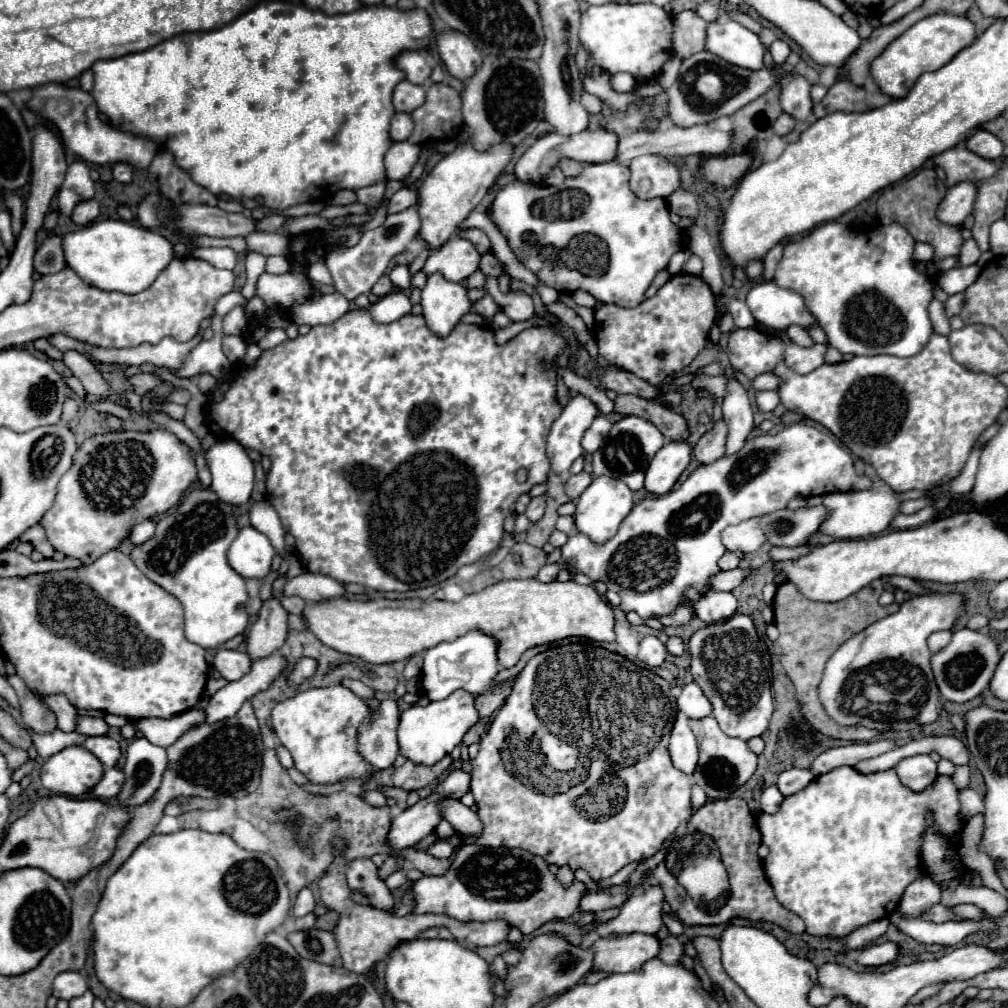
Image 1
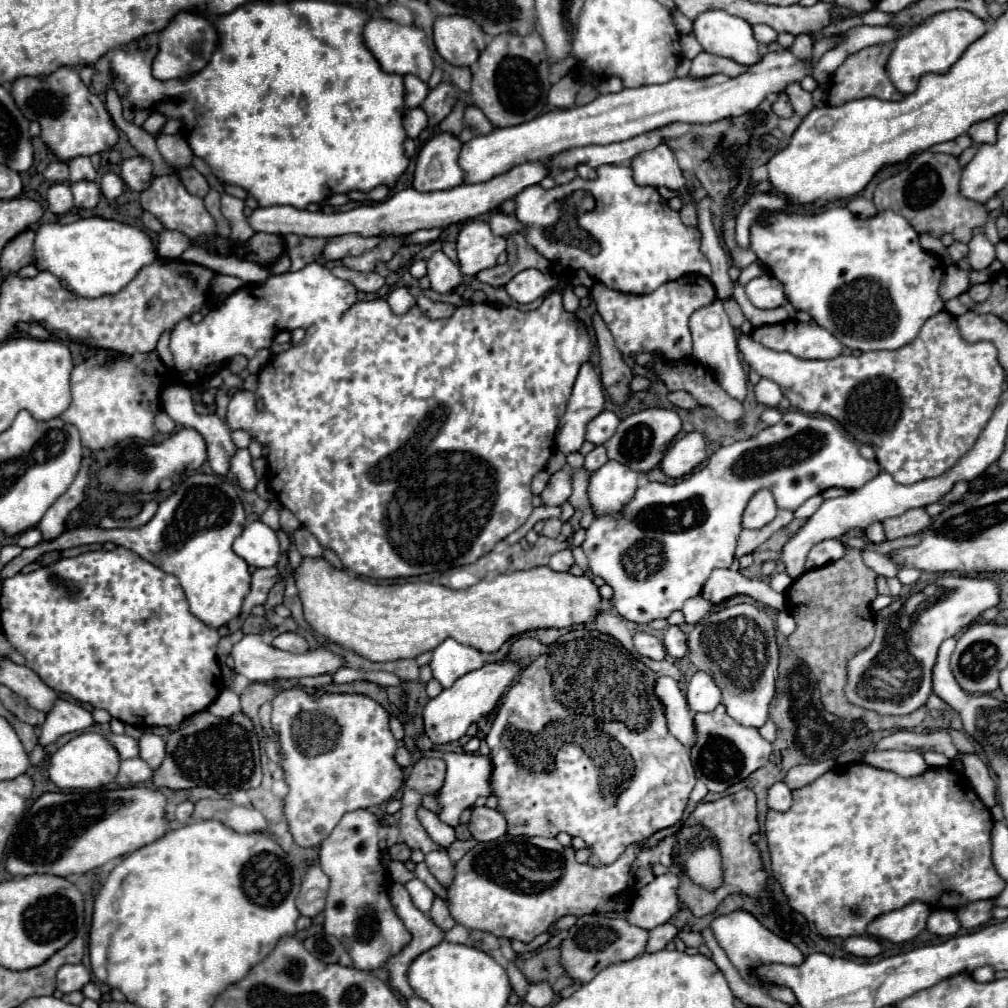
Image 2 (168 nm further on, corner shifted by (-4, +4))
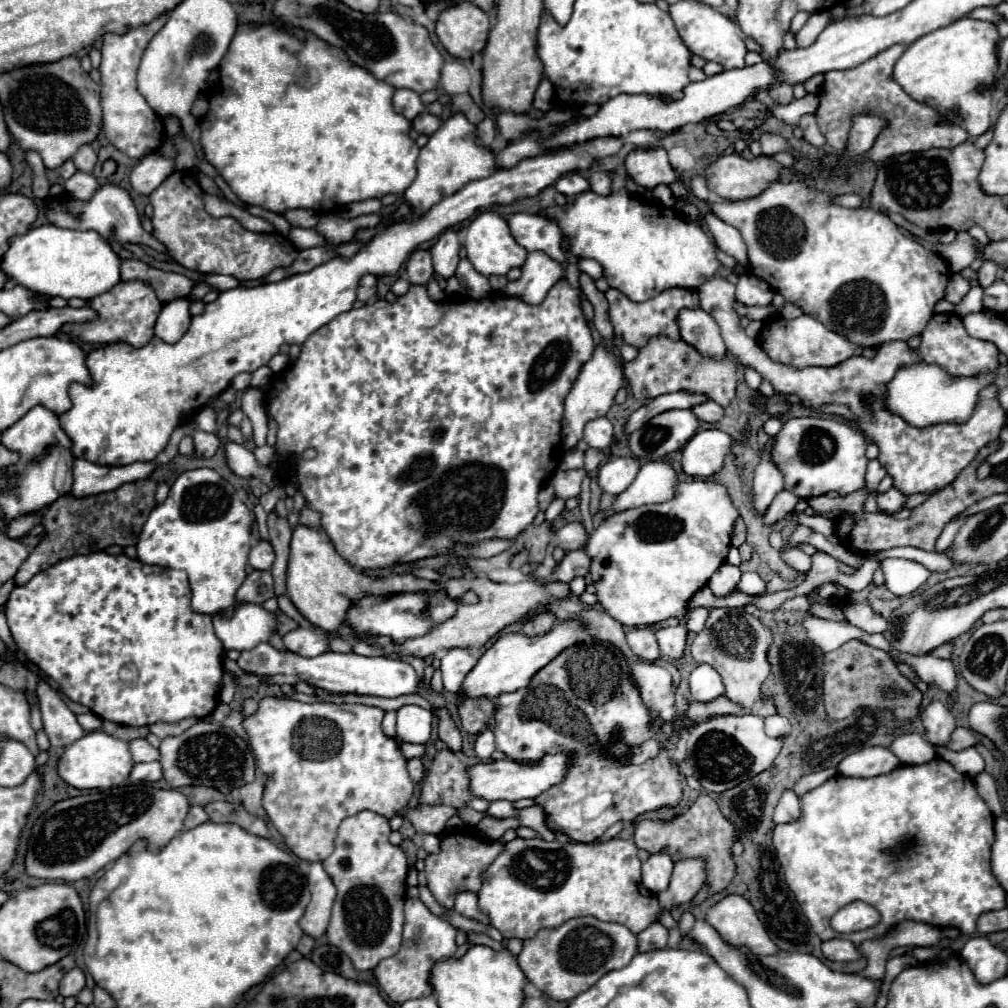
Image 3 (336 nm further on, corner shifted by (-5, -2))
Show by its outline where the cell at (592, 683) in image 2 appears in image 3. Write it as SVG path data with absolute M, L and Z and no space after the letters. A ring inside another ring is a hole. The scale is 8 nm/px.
M579 643L565 649L551 663L539 669L527 687L513 693L501 693L495 699L495 707L497 707L495 709L495 721L497 721L495 743L497 743L497 749L503 751L509 759L537 761L547 753L557 753L557 751L573 753L573 763L567 771L567 779L535 799L537 805L541 805L549 815L547 827L551 831L561 831L579 843L591 843L597 837L601 837L617 821L633 821L637 815L645 811L671 807L679 803L681 799L679 769L675 761L671 761L669 751L661 751L655 759L649 759L643 765L619 763L611 757L599 755L601 747L613 741L619 735L619 731L621 731L621 739L627 745L639 745L651 737L663 739L651 729L649 709L643 705L641 695L631 681L627 661L623 659L621 651L613 649L609 643L603 643L603 645ZM565 795L571 797L571 801L579 801L581 807L565 807Z

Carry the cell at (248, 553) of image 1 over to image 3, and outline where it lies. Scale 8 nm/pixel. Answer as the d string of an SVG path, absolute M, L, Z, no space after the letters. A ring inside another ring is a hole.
M259 541L249 551L249 565L253 569L265 569L265 571L269 571L273 567L273 561L275 561L275 553L273 553L273 547L267 541Z

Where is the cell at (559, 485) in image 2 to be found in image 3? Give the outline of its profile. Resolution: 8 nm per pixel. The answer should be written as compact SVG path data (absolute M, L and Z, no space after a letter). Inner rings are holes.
M573 469L573 471L555 471L551 477L551 483L555 487L555 495L561 499L577 497L581 491L581 481L585 479L585 469Z

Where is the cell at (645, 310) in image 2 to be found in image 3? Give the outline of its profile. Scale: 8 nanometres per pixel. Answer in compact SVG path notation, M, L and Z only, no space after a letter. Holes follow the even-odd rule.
M609 289L605 293L607 301L609 301L609 317L611 317L611 323L615 327L615 335L623 337L625 343L631 343L633 347L643 347L647 343L649 337L653 335L667 335L671 339L679 339L679 329L677 329L677 313L683 309L683 307L699 307L697 303L697 295L695 291L691 289L667 289L663 291L661 295L649 299L649 301L643 301L643 303L633 303L629 301L621 291L617 289Z

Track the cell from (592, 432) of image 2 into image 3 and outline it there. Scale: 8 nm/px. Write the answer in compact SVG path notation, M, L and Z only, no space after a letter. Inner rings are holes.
M599 417L593 419L585 425L585 433L583 439L587 441L589 447L597 447L597 449L605 449L609 447L611 439L613 439L613 425L609 423L607 417Z

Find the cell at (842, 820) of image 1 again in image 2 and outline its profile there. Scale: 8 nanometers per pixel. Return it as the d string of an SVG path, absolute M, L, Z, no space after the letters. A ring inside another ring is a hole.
M848 763L848 765L844 765L844 769L830 769L822 777L818 777L814 783L792 791L792 799L794 801L788 811L780 813L780 811L770 809L768 817L766 817L766 839L768 839L768 849L770 849L772 873L776 873L776 881L780 881L784 895L788 897L788 903L792 905L792 909L796 909L810 923L814 923L816 931L822 937L864 935L866 925L872 919L876 919L882 913L902 909L910 901L924 901L924 903L930 903L930 907L934 907L934 909L956 909L970 901L994 899L1006 887L1006 881L994 871L992 857L990 857L990 853L992 853L990 851L990 831L992 831L990 811L976 797L974 789L968 785L966 777L962 773L956 773L952 767L928 769L924 775L906 779L892 771L876 769L868 763Z

